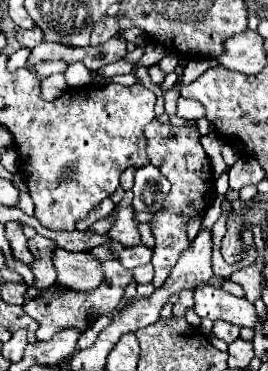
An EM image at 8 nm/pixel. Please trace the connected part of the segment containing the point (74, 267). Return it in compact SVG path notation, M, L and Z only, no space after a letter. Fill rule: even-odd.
M58 248L54 254L54 266L58 270L58 282L74 292L92 292L104 280L102 262L92 252L66 252Z

